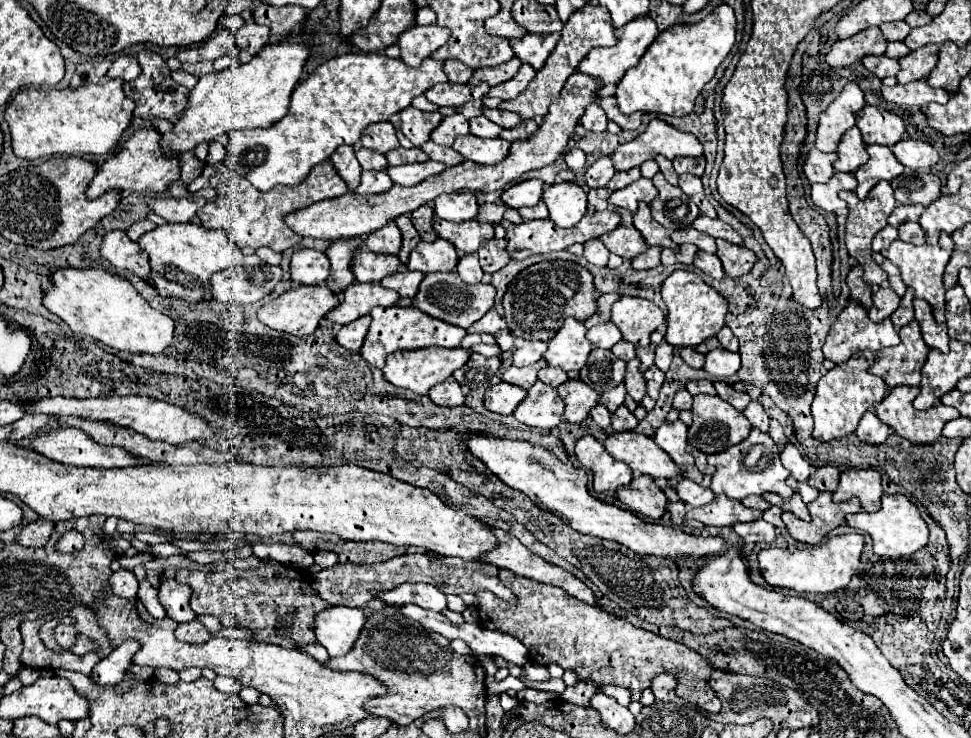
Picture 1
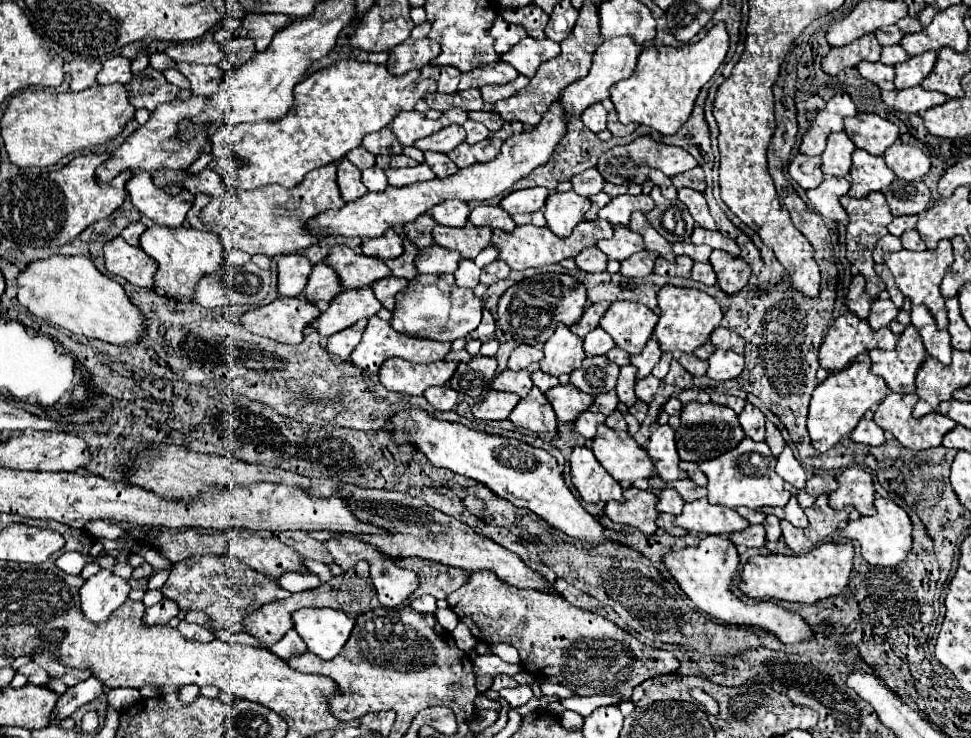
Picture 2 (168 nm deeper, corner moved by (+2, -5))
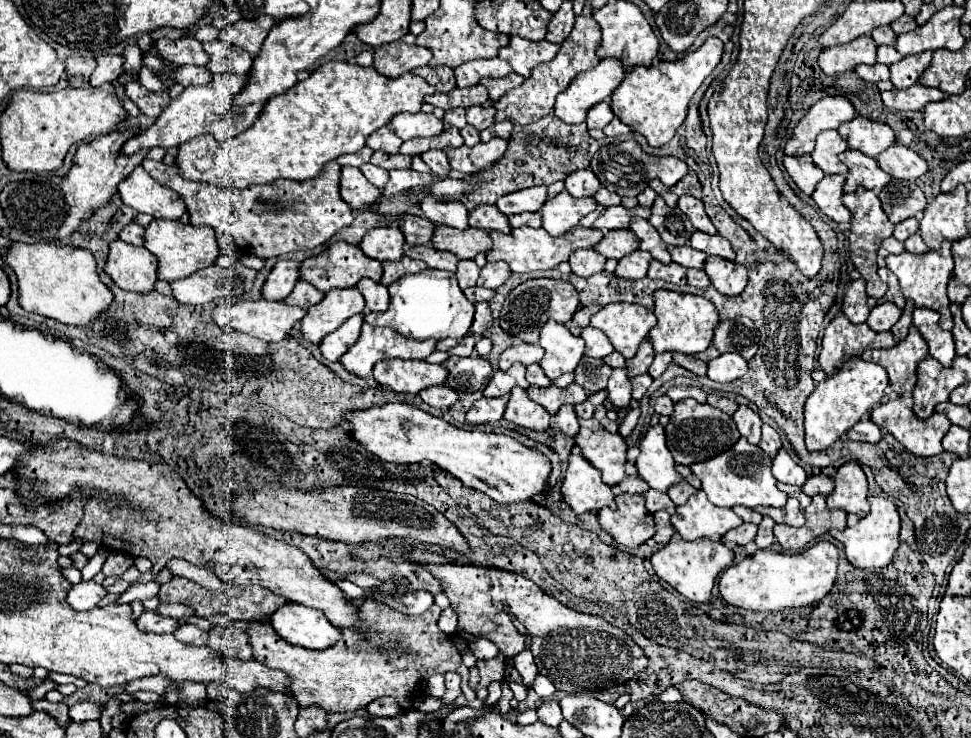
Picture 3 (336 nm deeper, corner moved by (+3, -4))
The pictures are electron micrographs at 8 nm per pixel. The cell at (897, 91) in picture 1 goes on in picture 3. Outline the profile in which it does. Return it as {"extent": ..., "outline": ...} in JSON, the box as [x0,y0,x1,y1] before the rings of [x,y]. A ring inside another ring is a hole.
{"extent":[881,84,945,110],"outline":[[[915,84],[907,90],[889,90],[881,92],[883,104],[895,110],[923,110],[925,104],[943,100],[945,94],[937,88],[925,88],[921,84]]]}

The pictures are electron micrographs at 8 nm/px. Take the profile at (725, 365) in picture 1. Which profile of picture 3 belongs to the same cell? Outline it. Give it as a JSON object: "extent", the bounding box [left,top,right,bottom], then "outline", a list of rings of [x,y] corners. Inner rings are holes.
{"extent":[707,352,747,382],"outline":[[[727,352],[709,362],[707,376],[715,382],[733,382],[741,378],[745,372],[747,372],[745,358],[737,352]]]}

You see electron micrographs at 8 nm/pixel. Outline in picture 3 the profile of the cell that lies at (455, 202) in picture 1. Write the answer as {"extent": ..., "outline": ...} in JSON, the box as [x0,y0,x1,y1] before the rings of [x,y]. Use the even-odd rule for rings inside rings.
{"extent":[419,196,469,230],"outline":[[[427,196],[427,198],[423,198],[419,208],[421,208],[423,216],[427,220],[435,222],[435,224],[445,224],[445,226],[451,226],[451,228],[457,228],[457,230],[469,228],[469,224],[467,224],[469,212],[467,212],[465,204],[459,202],[459,200],[441,202],[439,198]]]}

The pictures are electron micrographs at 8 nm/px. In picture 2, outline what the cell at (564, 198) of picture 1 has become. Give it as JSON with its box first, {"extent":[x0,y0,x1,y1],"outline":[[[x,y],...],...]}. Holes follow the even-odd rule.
{"extent":[544,191,590,237],"outline":[[[574,191],[552,193],[544,205],[544,217],[548,229],[558,237],[568,237],[572,229],[584,221],[586,211],[590,209],[590,199],[576,195]]]}

